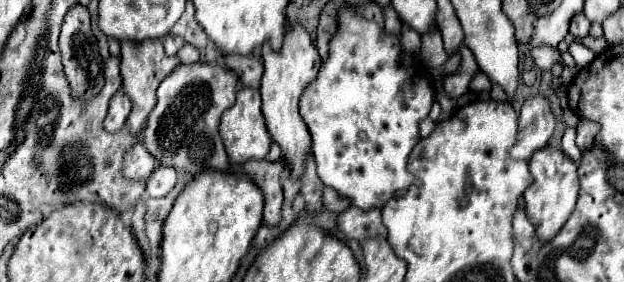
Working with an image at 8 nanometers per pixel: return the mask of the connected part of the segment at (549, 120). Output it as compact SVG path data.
M531 97L525 101L519 115L517 141L511 147L511 157L529 161L535 151L547 147L555 129L555 117L545 97Z

